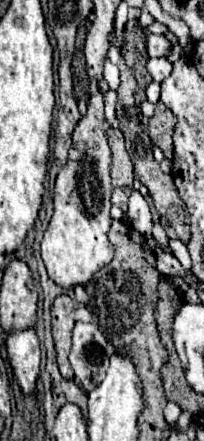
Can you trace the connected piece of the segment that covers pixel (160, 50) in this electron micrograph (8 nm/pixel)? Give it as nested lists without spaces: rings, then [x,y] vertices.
[[[149,35],[147,37],[147,51],[149,57],[167,57],[171,43],[163,35]]]

